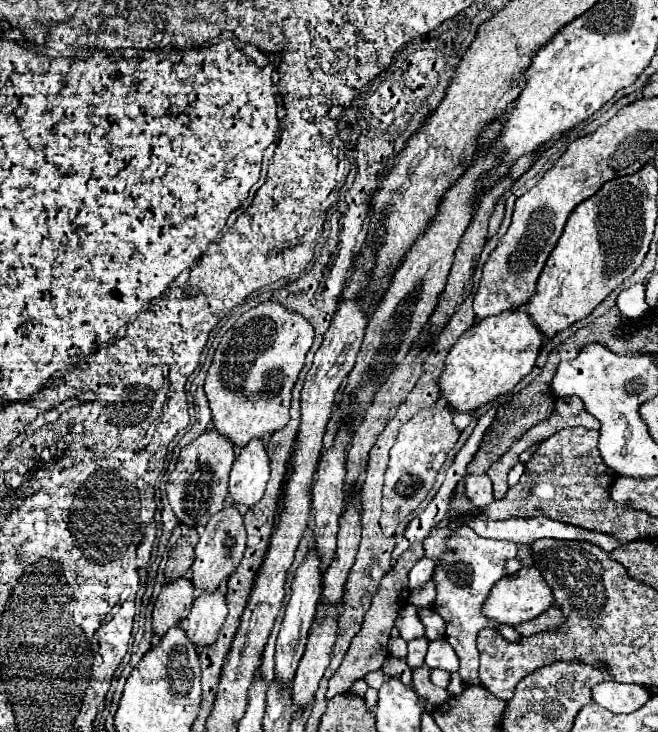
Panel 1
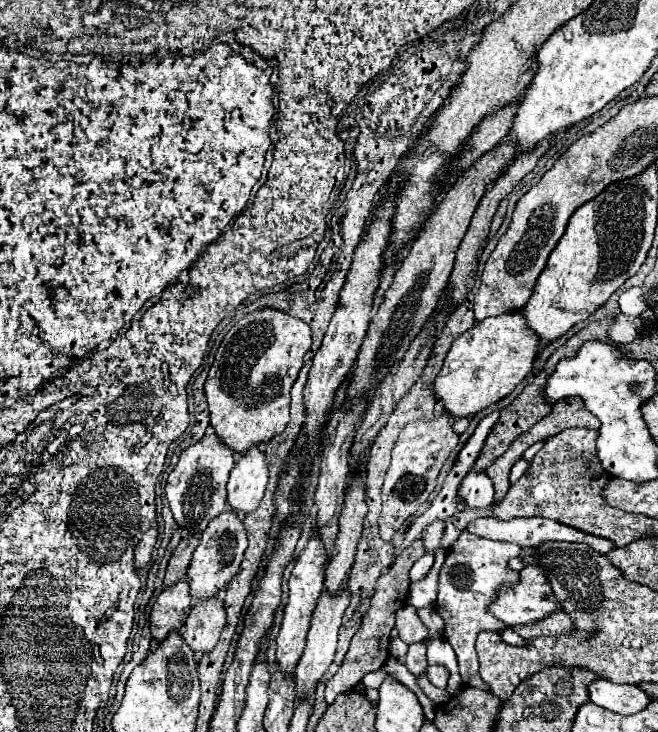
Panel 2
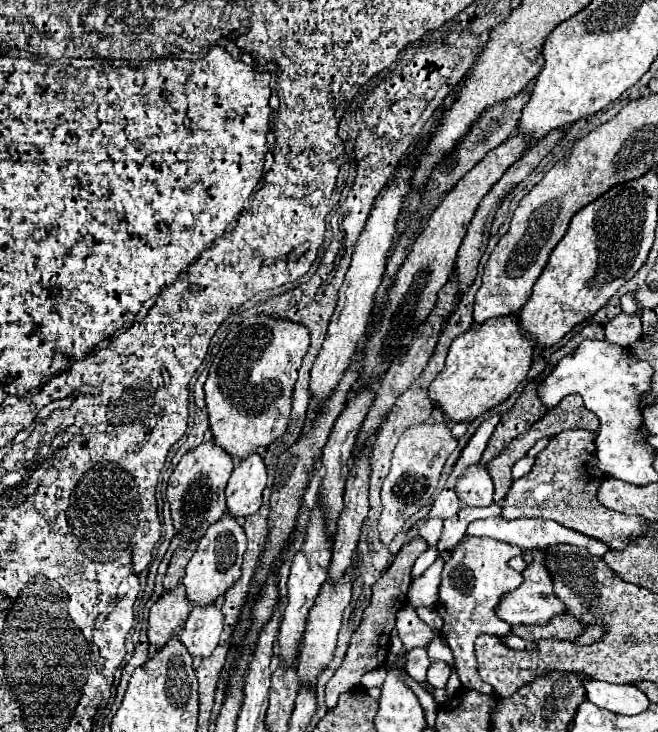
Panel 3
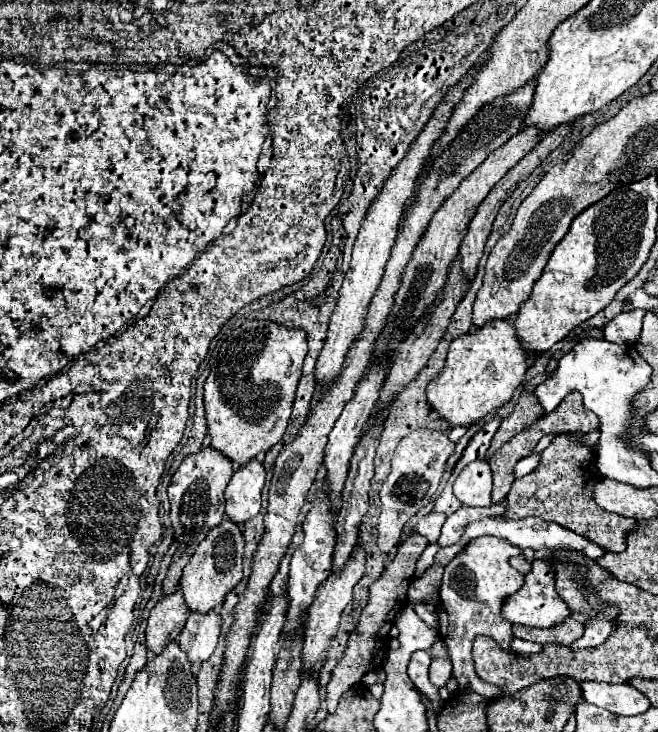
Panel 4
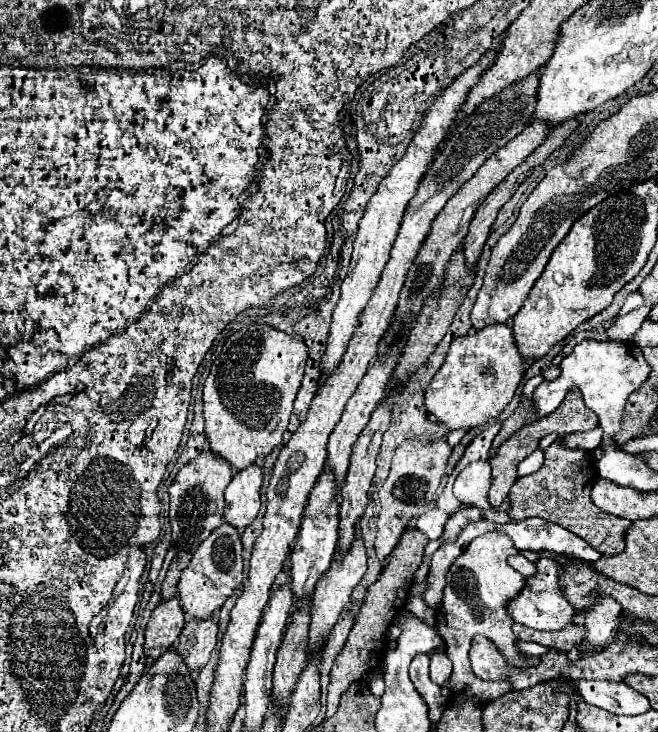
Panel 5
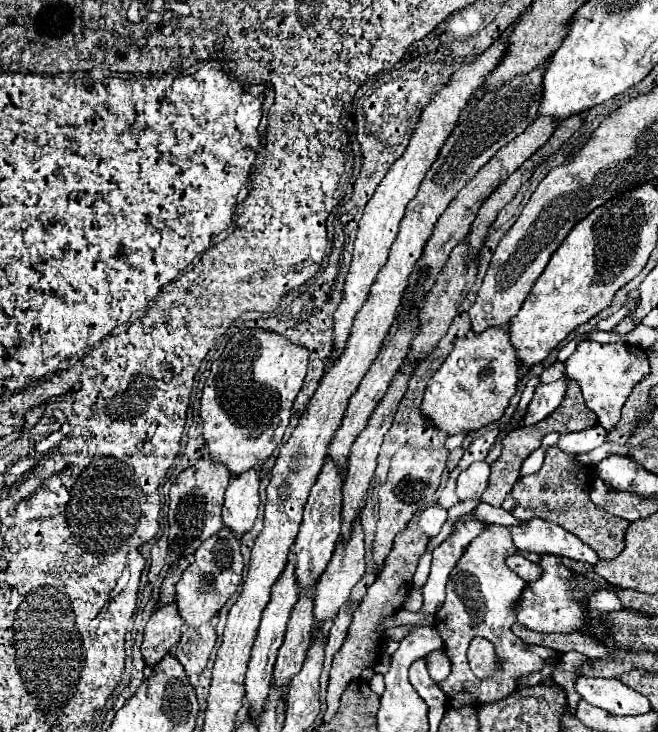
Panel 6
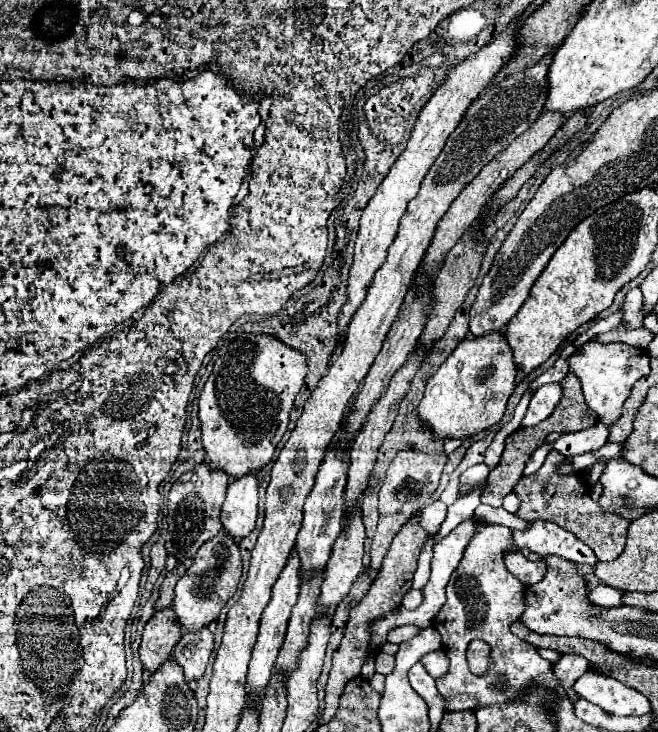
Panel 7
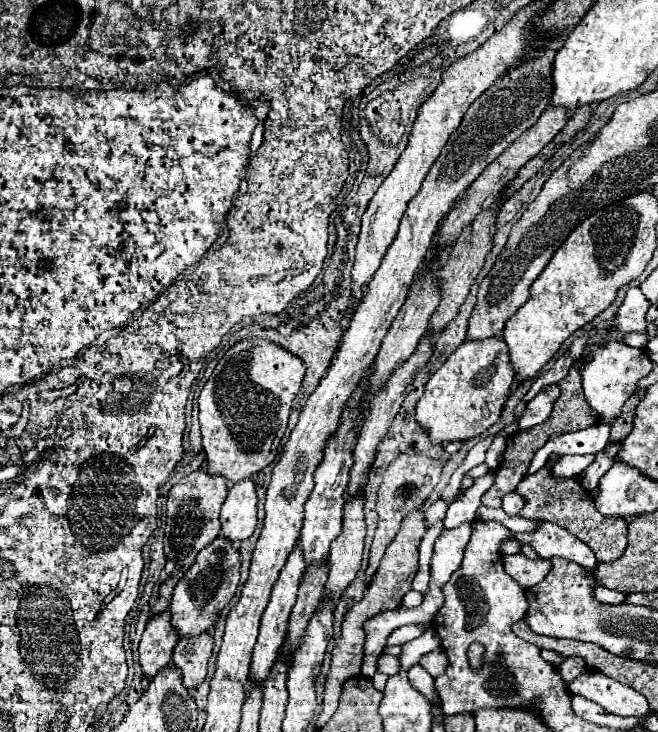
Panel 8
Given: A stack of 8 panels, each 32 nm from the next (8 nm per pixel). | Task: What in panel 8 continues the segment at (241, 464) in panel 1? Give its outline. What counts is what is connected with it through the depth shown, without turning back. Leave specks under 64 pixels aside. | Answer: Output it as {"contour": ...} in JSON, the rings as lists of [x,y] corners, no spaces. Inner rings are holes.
{"contour":[[[242,480],[240,484],[232,484],[220,512],[222,536],[232,542],[246,540],[256,528],[256,502],[258,496],[254,480]]]}

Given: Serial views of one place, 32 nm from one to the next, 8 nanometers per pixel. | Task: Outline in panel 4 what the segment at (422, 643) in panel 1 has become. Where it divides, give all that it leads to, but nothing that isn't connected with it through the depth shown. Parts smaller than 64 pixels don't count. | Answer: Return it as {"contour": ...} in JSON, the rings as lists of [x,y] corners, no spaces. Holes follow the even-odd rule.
{"contour":[[[414,652],[408,664],[408,676],[414,682],[418,690],[422,690],[434,704],[434,710],[440,712],[442,700],[438,698],[438,688],[428,682],[428,666],[430,666],[430,654],[428,652]]]}

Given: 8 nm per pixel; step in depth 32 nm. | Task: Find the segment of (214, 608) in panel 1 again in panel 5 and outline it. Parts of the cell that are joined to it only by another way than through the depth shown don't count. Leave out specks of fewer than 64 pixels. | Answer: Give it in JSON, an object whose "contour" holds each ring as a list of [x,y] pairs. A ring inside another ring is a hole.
{"contour":[[[216,616],[208,620],[188,620],[180,638],[176,640],[176,650],[184,656],[190,672],[202,668],[218,642],[218,622]]]}

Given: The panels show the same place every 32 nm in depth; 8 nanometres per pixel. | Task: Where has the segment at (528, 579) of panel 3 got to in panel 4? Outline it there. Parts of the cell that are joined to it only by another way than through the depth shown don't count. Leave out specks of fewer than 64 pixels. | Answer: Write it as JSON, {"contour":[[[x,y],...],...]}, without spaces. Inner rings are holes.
{"contour":[[[534,560],[532,562],[532,570],[524,578],[526,580],[524,580],[522,588],[518,592],[514,592],[512,596],[508,596],[508,600],[504,600],[502,616],[510,624],[548,628],[548,626],[554,626],[554,624],[562,622],[570,614],[568,606],[564,604],[564,600],[554,590],[554,572],[552,572],[548,560]]]}

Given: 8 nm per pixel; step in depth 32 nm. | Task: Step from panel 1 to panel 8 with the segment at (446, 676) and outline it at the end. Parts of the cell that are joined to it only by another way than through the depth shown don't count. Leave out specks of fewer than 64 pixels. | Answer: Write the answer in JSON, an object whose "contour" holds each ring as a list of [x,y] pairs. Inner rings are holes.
{"contour":[[[438,648],[438,650],[432,650],[432,652],[424,654],[424,656],[420,658],[420,666],[422,666],[432,678],[436,678],[436,676],[440,676],[440,674],[446,672],[446,668],[448,668],[448,658],[444,656],[444,650]]]}

